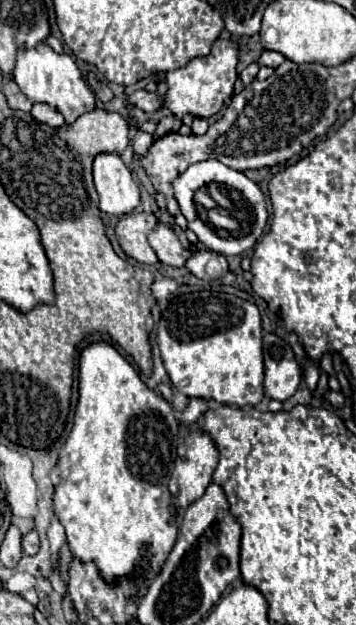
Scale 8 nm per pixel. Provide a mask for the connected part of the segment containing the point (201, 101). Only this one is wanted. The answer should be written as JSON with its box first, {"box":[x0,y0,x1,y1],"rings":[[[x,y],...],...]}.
{"box":[162,39,238,119],"rings":[[[218,39],[212,45],[212,51],[208,57],[196,57],[182,69],[166,71],[162,75],[168,83],[168,93],[166,93],[168,105],[166,107],[180,119],[184,115],[210,119],[222,109],[224,101],[234,95],[234,81],[238,77],[236,63],[238,63],[238,47],[232,41]]]}

